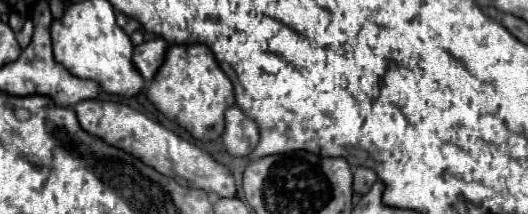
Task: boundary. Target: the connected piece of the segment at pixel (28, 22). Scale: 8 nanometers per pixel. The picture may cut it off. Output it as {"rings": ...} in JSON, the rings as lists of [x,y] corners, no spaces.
{"rings":[[[26,17],[26,19],[24,19],[24,27],[22,27],[22,31],[20,31],[16,37],[18,37],[20,47],[22,47],[22,49],[26,49],[26,47],[28,47],[28,43],[30,43],[30,39],[32,39],[32,19],[30,19],[30,17]]]}

